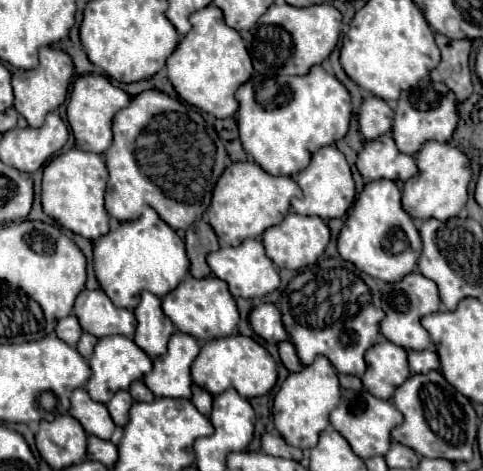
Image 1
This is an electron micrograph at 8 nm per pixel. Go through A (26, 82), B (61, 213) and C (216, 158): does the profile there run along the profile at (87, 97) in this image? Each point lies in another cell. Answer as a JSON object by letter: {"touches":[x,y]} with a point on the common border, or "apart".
{"A":{"touches":[69,87]},"B":{"touches":[87,150]},"C":{"touches":[112,125]}}

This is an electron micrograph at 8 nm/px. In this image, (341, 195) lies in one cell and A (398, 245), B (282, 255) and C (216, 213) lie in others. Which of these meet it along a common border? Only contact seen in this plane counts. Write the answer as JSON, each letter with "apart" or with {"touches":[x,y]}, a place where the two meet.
{"A":{"touches":[351,205]},"B":{"touches":[308,215]},"C":{"touches":[296,197]}}

